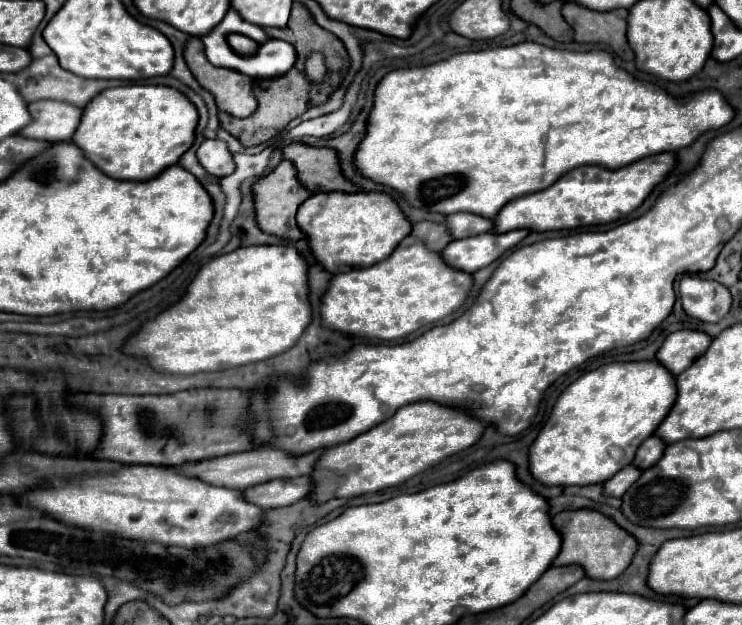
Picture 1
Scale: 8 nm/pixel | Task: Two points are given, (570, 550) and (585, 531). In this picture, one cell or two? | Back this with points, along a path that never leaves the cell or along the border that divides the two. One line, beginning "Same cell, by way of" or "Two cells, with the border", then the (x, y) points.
Same cell, by way of (575, 538)

